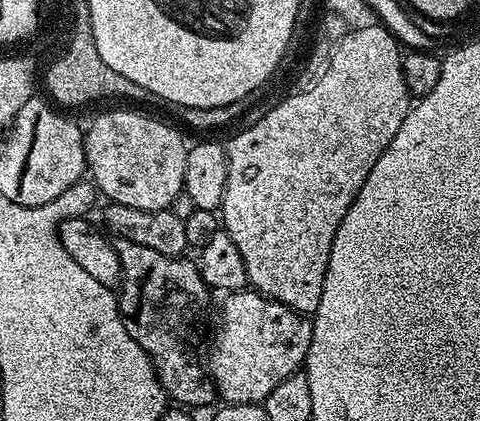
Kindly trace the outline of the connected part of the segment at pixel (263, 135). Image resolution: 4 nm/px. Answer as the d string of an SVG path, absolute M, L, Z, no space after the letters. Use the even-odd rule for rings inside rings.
M379 25L349 32L336 45L336 49L328 61L324 77L321 77L320 81L316 81L316 85L312 89L295 90L294 95L288 96L287 99L279 98L270 112L261 113L258 120L246 125L239 135L232 136L230 143L225 144L228 181L220 208L221 230L226 231L228 237L232 237L232 241L236 241L236 249L240 249L240 257L244 257L244 269L249 286L262 295L267 295L269 299L280 301L293 311L299 311L307 317L313 316L315 309L320 305L320 293L328 269L328 257L332 253L332 237L336 237L336 229L340 229L340 221L344 221L344 213L348 213L356 193L360 193L360 185L364 185L364 181L368 181L368 173L372 173L372 165L376 165L376 161L380 161L380 153L384 153L384 149L388 149L392 137L396 137L396 129L400 129L404 117L410 112L412 96L404 81L403 54L403 48L398 40L384 26Z

